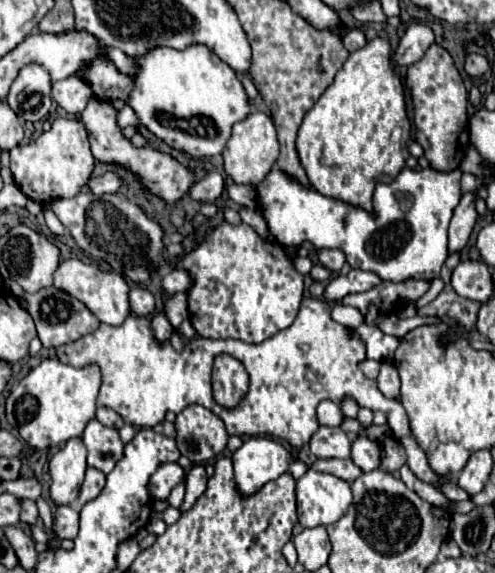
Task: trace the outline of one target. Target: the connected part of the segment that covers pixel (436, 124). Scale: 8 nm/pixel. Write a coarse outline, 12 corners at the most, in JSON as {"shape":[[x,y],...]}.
{"shape":[[433,44],[407,70],[415,136],[435,170],[469,146],[467,90]]}

